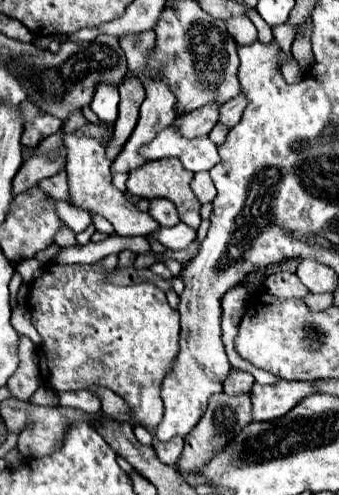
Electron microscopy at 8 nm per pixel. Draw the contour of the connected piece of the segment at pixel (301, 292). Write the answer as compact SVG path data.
M280 271L280 273L272 273L264 279L264 287L270 295L278 297L278 299L292 299L292 297L304 297L308 293L308 289L302 285L302 281L298 279L296 273L290 271Z

